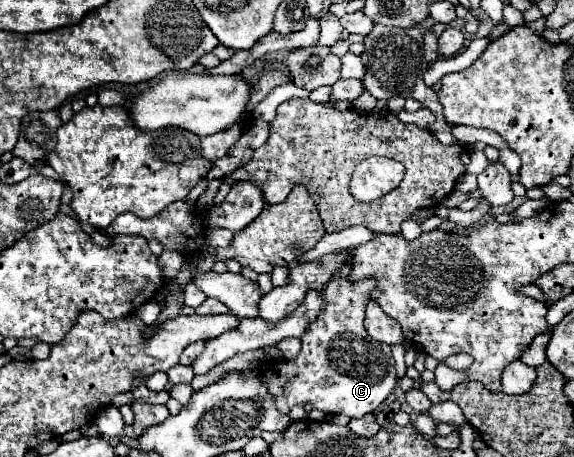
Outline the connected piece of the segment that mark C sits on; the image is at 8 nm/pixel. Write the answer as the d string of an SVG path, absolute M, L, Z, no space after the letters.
M376 279L330 281L326 287L326 311L306 329L302 349L292 361L276 361L262 365L262 379L276 397L276 407L284 413L294 405L312 403L326 415L344 413L348 417L364 417L372 413L396 387L396 367L386 343L370 339L362 321L366 305L372 301Z

